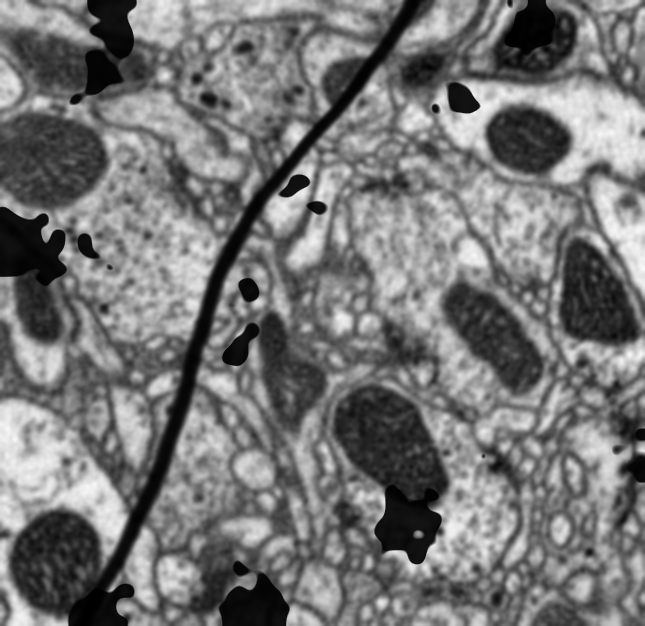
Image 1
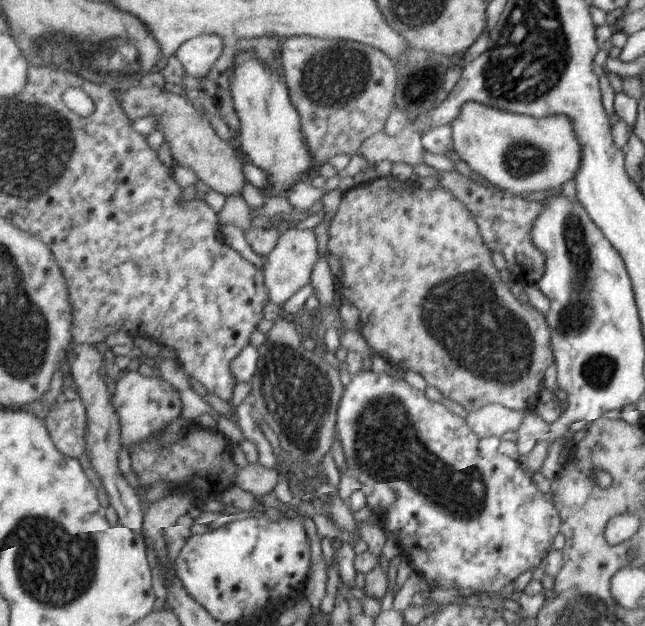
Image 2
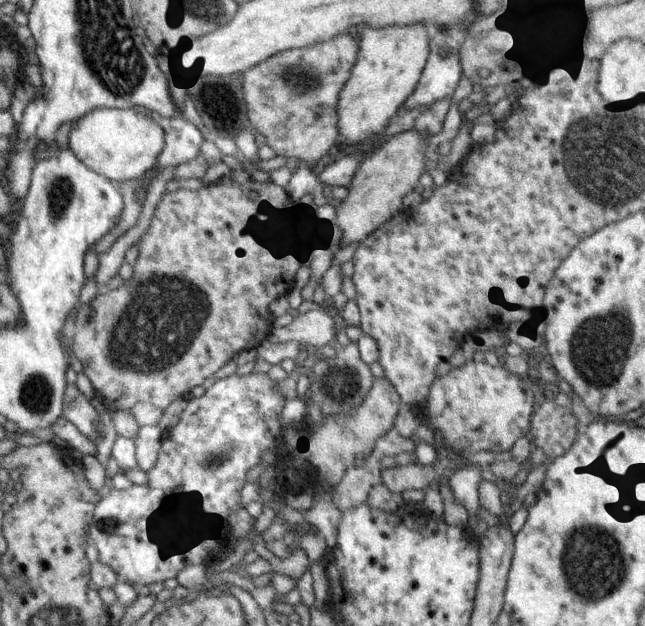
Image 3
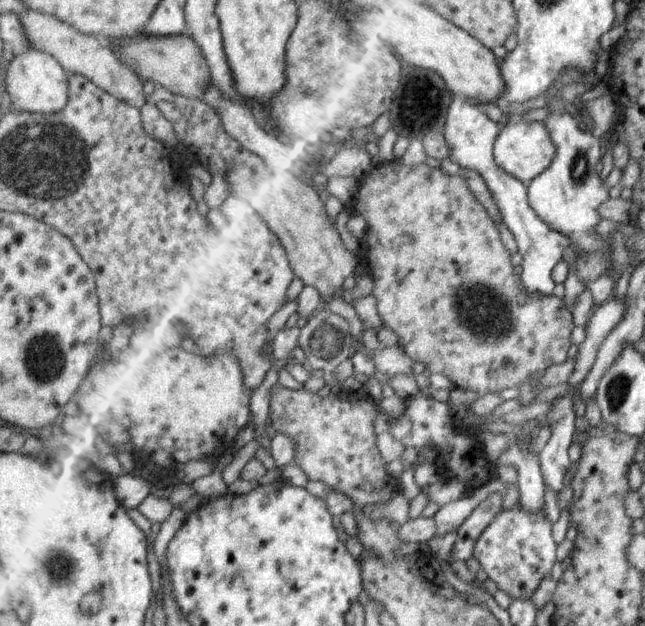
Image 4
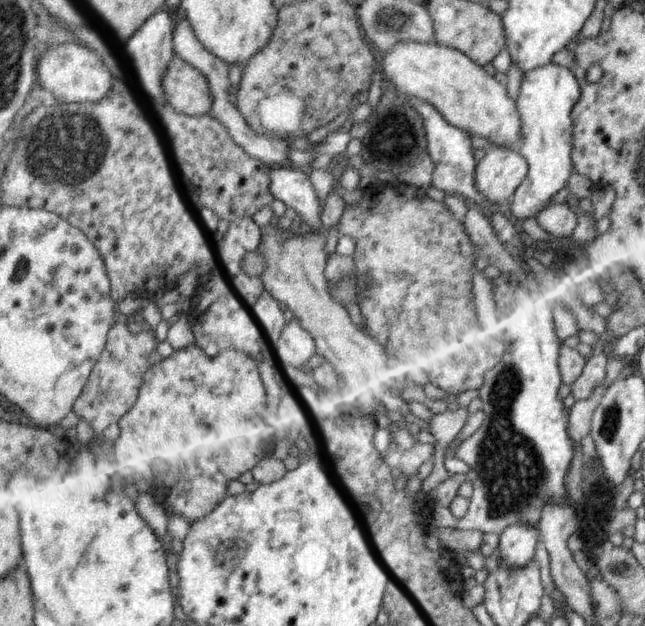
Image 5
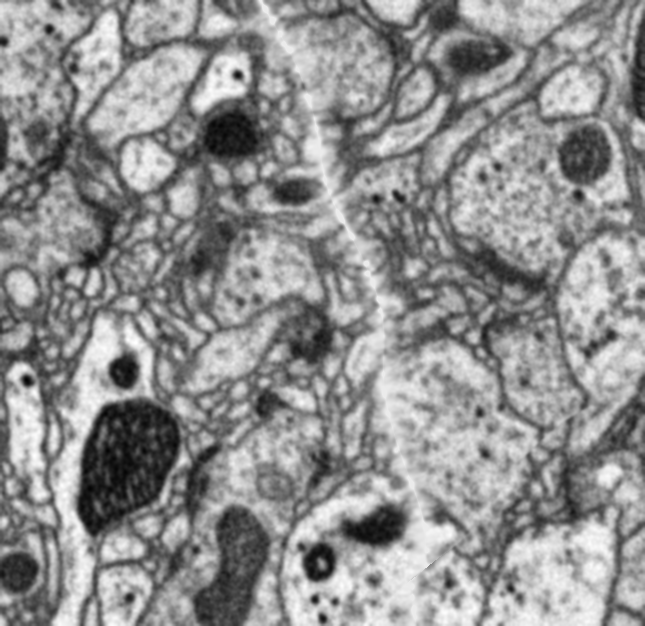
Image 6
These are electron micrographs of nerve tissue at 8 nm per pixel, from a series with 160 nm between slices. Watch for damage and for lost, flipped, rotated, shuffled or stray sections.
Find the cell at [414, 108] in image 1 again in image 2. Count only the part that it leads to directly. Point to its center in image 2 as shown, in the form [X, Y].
[539, 59]

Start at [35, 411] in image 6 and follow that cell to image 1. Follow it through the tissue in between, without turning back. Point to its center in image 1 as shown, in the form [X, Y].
[594, 315]

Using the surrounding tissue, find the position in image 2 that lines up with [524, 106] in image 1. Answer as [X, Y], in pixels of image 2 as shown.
[523, 124]

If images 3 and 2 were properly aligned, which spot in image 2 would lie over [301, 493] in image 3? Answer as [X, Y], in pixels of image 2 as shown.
[359, 497]

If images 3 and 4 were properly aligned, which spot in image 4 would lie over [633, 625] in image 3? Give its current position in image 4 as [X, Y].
[19, 622]

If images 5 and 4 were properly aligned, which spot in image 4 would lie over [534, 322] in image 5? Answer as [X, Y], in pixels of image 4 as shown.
[543, 313]

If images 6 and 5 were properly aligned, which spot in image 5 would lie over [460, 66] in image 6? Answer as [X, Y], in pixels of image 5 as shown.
[163, 80]

